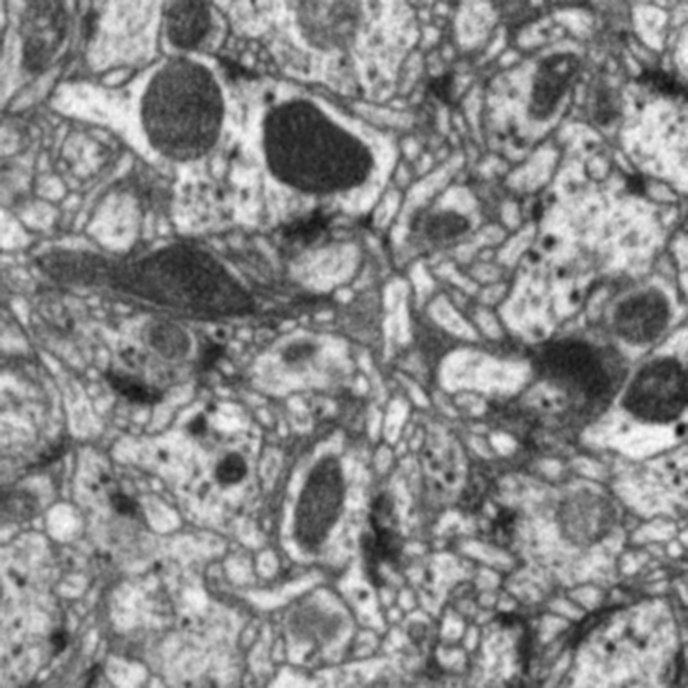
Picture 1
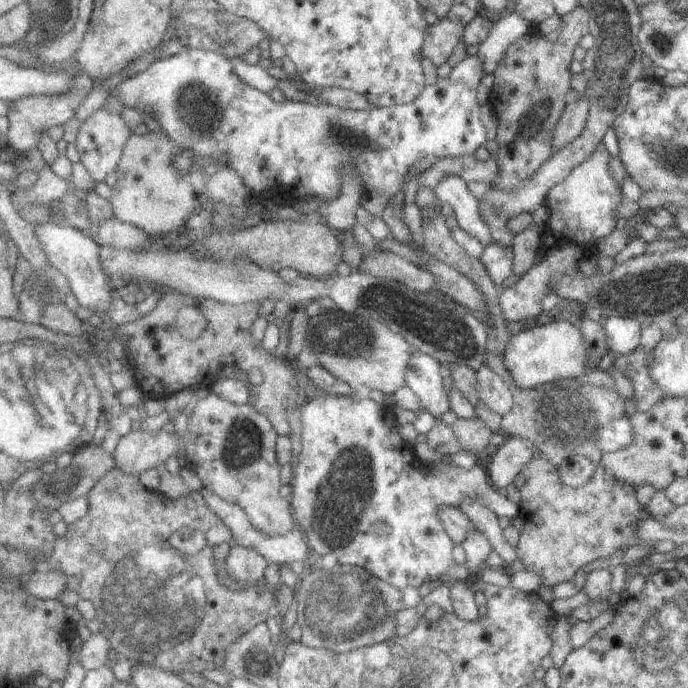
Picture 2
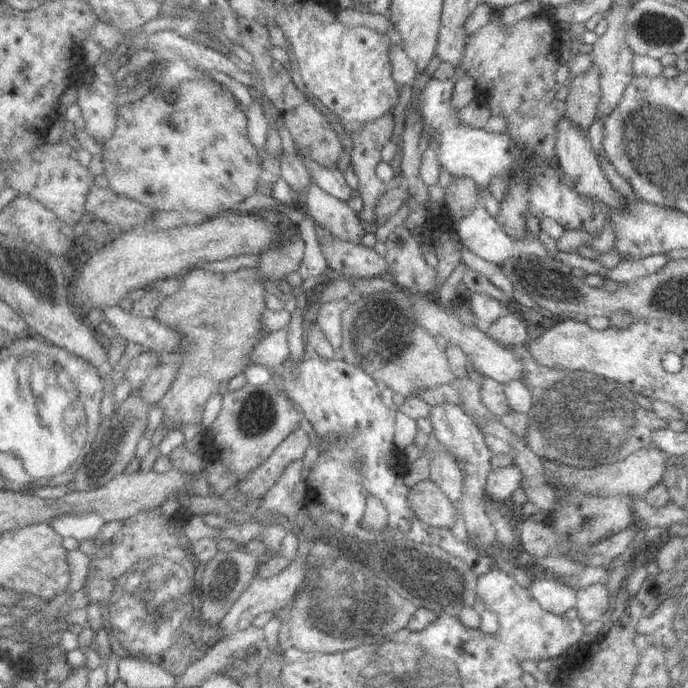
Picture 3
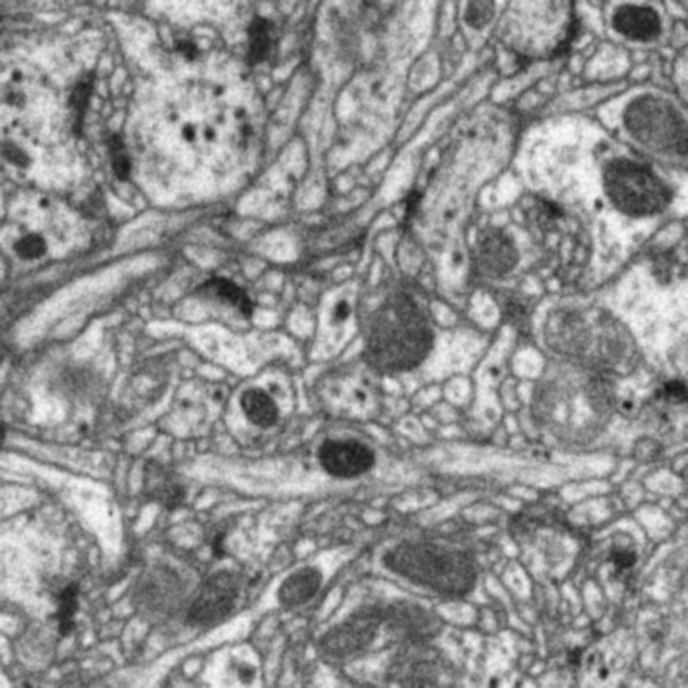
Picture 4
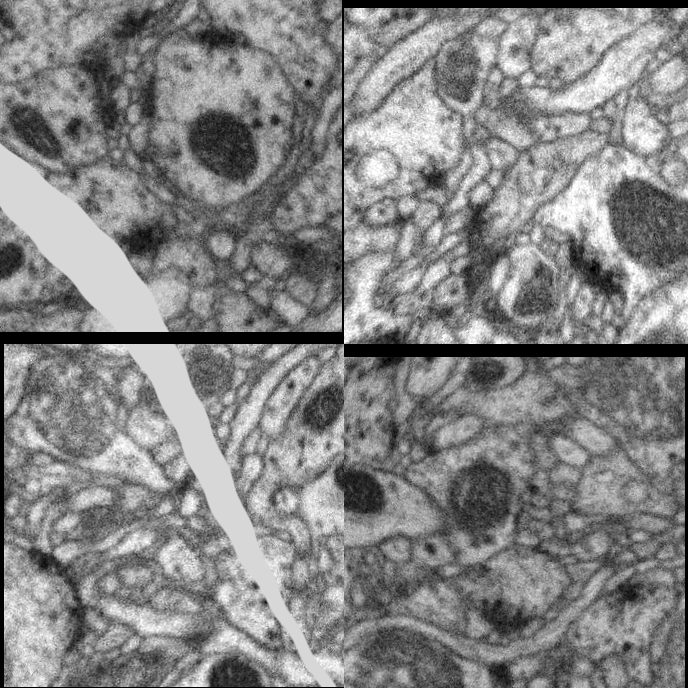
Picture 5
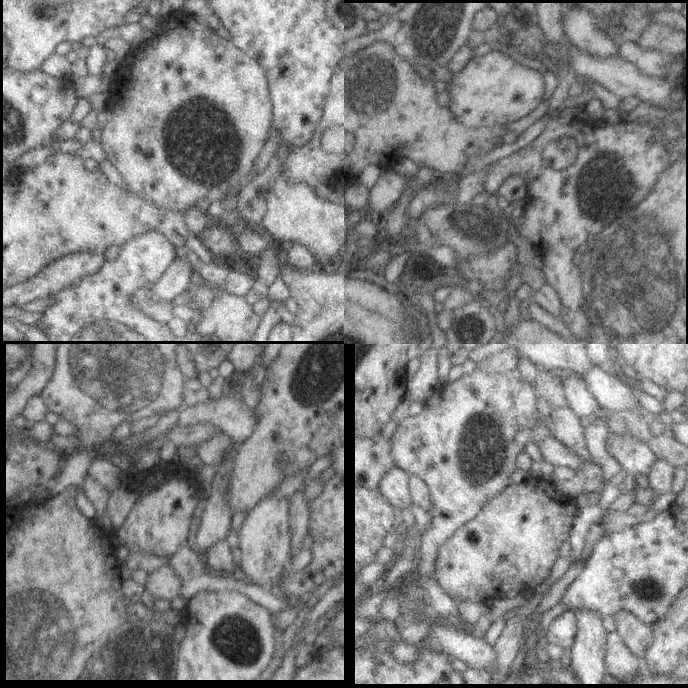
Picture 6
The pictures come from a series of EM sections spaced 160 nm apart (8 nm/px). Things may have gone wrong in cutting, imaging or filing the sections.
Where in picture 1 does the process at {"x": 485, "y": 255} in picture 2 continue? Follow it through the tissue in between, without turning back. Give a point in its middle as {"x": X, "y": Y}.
{"x": 507, "y": 256}

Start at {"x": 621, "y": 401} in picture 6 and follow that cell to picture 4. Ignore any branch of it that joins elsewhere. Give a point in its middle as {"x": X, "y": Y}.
{"x": 527, "y": 362}

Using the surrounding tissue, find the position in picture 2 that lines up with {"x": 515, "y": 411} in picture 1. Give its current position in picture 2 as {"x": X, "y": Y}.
{"x": 537, "y": 399}

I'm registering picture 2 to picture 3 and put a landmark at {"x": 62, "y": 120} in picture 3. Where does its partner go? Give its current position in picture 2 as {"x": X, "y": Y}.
{"x": 73, "y": 138}

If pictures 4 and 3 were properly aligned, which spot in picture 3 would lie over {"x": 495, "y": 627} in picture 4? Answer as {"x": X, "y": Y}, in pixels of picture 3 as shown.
{"x": 494, "y": 637}

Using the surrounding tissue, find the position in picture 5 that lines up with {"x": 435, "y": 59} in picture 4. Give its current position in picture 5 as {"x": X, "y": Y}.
{"x": 468, "y": 102}

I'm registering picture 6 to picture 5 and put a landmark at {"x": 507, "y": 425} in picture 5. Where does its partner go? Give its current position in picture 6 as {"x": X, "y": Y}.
{"x": 504, "y": 371}

